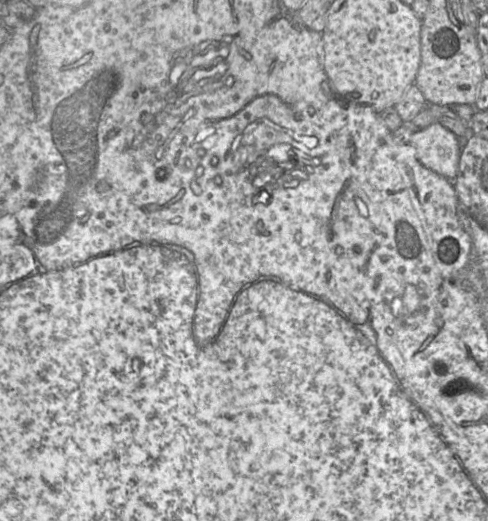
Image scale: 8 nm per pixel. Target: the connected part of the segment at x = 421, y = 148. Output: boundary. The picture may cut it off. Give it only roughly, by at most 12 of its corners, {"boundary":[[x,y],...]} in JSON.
{"boundary":[[435,122],[413,132],[423,167],[454,184],[461,140]]}

